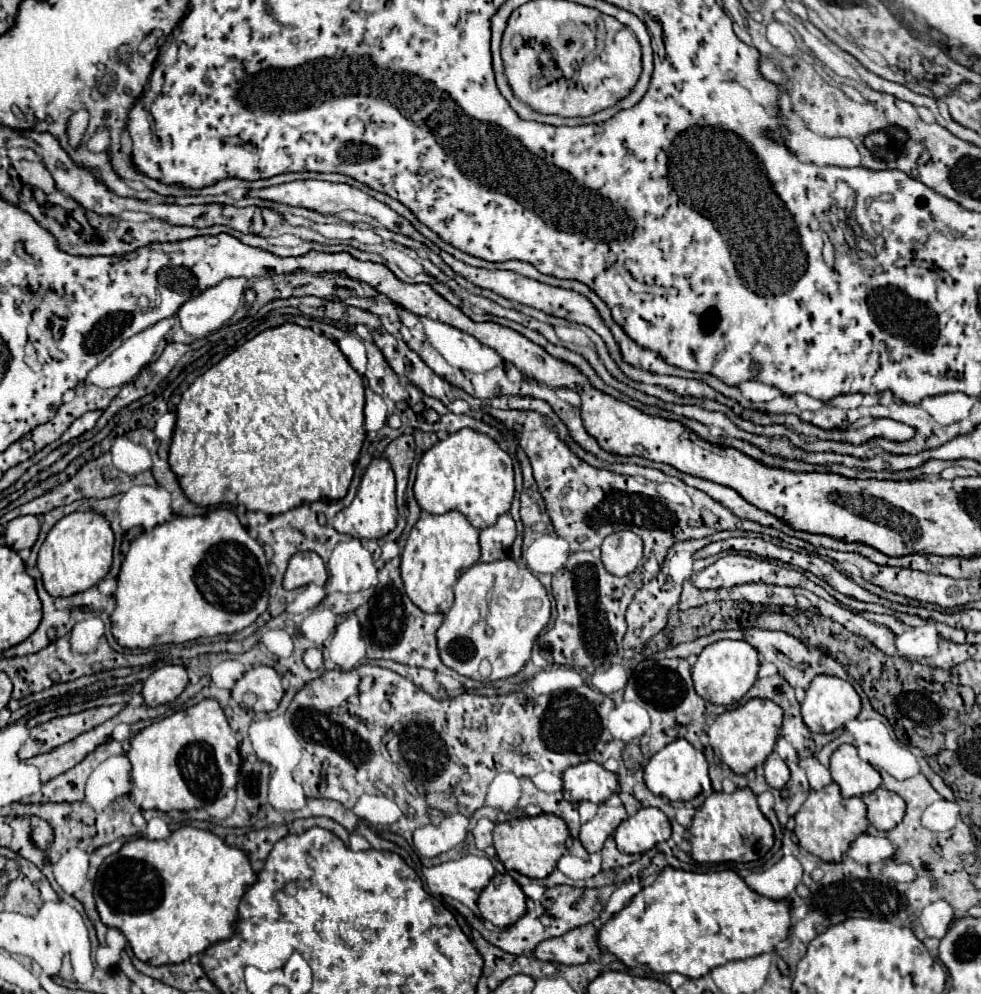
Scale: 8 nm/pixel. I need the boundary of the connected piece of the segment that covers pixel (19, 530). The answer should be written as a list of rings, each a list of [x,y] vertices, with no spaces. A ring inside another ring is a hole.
[[[18,516],[14,520],[8,522],[6,532],[4,532],[4,542],[14,548],[14,550],[22,550],[22,548],[32,548],[34,542],[38,540],[38,532],[40,532],[40,522],[36,516]]]

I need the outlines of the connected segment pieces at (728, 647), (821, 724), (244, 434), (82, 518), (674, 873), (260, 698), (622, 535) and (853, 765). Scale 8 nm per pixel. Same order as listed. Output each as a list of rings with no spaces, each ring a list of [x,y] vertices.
[[[718,640],[708,644],[698,656],[698,662],[692,666],[692,680],[698,696],[702,696],[704,700],[732,706],[740,702],[740,698],[752,688],[758,678],[758,668],[758,652],[746,640]]]
[[[816,676],[802,702],[802,718],[812,732],[832,732],[858,714],[858,692],[838,676]]]
[[[282,324],[276,328],[268,328],[242,344],[238,350],[222,358],[208,372],[198,376],[190,388],[182,394],[182,400],[176,408],[176,430],[170,446],[170,468],[176,472],[184,494],[198,506],[216,506],[216,504],[244,504],[248,510],[262,510],[270,516],[288,512],[304,502],[316,502],[320,498],[344,498],[348,486],[354,476],[354,464],[360,456],[360,448],[364,444],[364,380],[350,366],[346,356],[340,352],[338,344],[324,334],[316,334],[312,328],[302,328],[298,324]]]
[[[96,510],[72,512],[56,522],[48,532],[40,554],[38,568],[42,572],[44,588],[52,596],[72,596],[96,586],[110,570],[114,548],[114,532],[110,522]]]
[[[666,866],[652,886],[642,888],[628,906],[602,926],[598,942],[630,968],[640,964],[656,974],[678,972],[688,978],[702,978],[720,964],[774,952],[790,934],[790,910],[790,900],[772,900],[754,892],[734,870],[698,874]]]
[[[254,666],[232,688],[232,698],[242,708],[252,708],[254,712],[276,710],[282,696],[282,678],[270,666]]]
[[[632,530],[612,532],[602,542],[602,562],[614,576],[632,574],[642,560],[644,544]]]
[[[842,744],[830,758],[832,780],[838,782],[842,796],[862,796],[876,790],[882,784],[882,778],[872,764],[860,760],[858,750],[852,744]]]

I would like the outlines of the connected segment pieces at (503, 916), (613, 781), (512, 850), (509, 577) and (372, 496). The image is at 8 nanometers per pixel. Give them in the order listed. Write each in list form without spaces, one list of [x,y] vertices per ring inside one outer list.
[[[496,874],[480,892],[480,916],[498,928],[512,926],[526,912],[526,896],[508,874]]]
[[[592,760],[568,768],[562,774],[562,780],[564,794],[570,802],[588,800],[594,804],[602,804],[618,788],[618,776]]]
[[[542,812],[538,816],[524,816],[496,824],[492,834],[494,834],[496,854],[506,870],[516,870],[530,878],[544,878],[556,868],[558,858],[566,852],[568,824],[556,814]]]
[[[512,558],[496,562],[478,562],[458,578],[458,582],[454,584],[454,594],[456,594],[454,606],[446,612],[446,618],[436,632],[442,662],[448,668],[456,670],[458,674],[464,674],[480,682],[486,680],[480,678],[478,672],[482,660],[488,660],[492,664],[492,674],[488,676],[488,680],[498,680],[520,672],[524,664],[530,660],[534,640],[550,620],[550,600],[540,580],[528,568],[518,566]]]
[[[374,458],[362,476],[356,498],[348,508],[342,508],[334,518],[334,528],[342,534],[350,534],[358,540],[376,540],[386,536],[396,528],[396,482],[392,476],[392,466],[384,458]]]

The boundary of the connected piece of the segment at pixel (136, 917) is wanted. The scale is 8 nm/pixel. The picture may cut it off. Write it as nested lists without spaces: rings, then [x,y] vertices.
[[[182,826],[174,830],[166,840],[136,838],[126,842],[116,854],[108,856],[98,870],[94,898],[102,922],[124,932],[134,956],[142,962],[162,966],[186,962],[190,960],[190,956],[204,952],[208,946],[232,938],[238,904],[244,892],[254,882],[256,872],[252,870],[252,864],[244,850],[228,846],[210,830]]]

